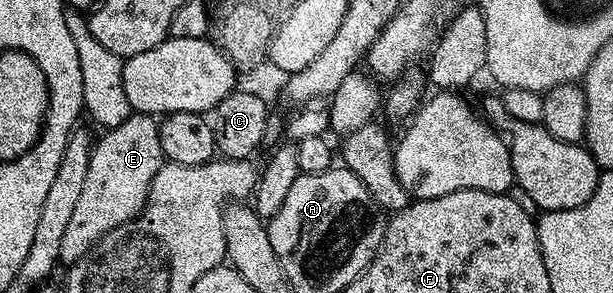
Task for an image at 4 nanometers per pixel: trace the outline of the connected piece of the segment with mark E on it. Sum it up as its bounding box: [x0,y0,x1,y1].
[59,112,164,265]

